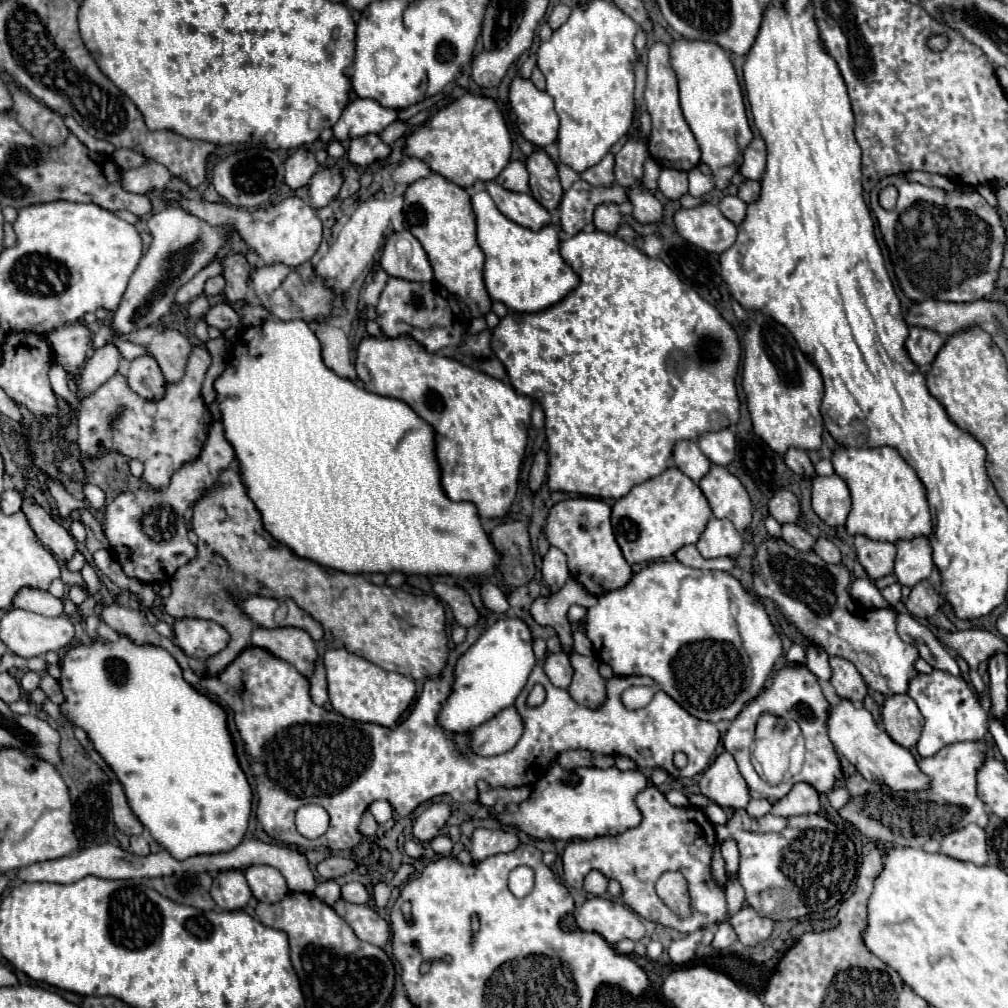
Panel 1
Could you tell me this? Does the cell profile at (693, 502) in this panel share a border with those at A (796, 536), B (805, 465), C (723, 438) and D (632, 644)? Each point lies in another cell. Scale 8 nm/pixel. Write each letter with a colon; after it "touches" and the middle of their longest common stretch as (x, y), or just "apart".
A: apart
B: apart
C: apart
D: touches (659, 559)

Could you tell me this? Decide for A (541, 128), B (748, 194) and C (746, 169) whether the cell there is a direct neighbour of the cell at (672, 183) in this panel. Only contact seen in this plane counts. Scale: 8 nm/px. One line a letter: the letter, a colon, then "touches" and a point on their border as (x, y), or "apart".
A: apart
B: apart
C: apart

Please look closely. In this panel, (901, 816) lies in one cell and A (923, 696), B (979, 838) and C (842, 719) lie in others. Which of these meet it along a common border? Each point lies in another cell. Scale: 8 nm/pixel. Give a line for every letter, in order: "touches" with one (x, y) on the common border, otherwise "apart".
A: touches (953, 743)
B: touches (963, 826)
C: touches (897, 789)

